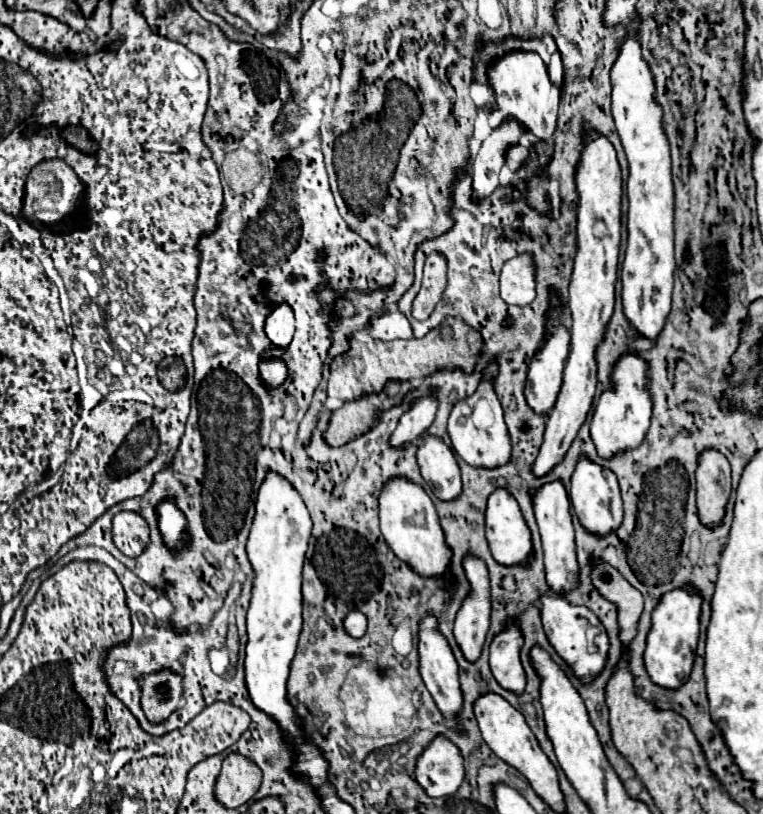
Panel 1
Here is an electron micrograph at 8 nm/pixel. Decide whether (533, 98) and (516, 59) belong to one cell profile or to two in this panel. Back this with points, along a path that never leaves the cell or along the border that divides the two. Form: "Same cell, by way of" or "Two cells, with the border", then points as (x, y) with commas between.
Same cell, by way of (520, 79)

